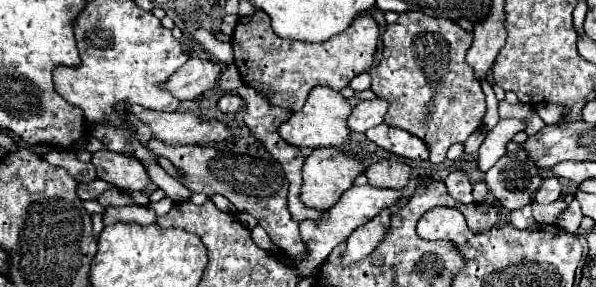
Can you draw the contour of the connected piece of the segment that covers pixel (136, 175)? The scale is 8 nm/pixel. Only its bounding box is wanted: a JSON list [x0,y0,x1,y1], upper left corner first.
[93,151,153,191]

